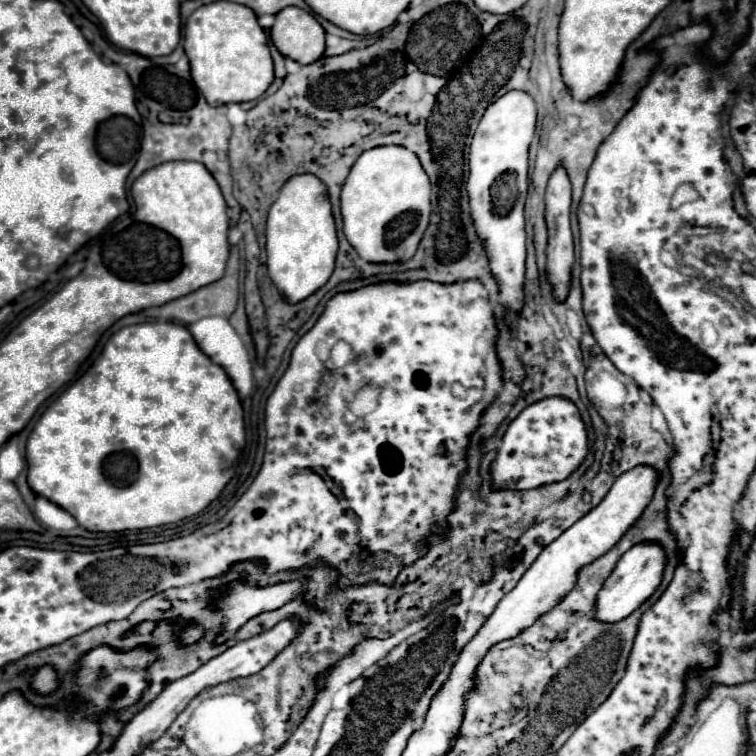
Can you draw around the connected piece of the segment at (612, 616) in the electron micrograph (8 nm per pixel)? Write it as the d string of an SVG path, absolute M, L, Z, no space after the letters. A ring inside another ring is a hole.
M644 541L644 545L634 545L632 549L628 549L620 557L618 565L614 567L614 571L610 573L610 577L606 579L604 587L598 593L596 619L604 623L616 623L628 617L632 611L636 611L660 587L664 577L664 567L666 567L666 553L658 543Z

